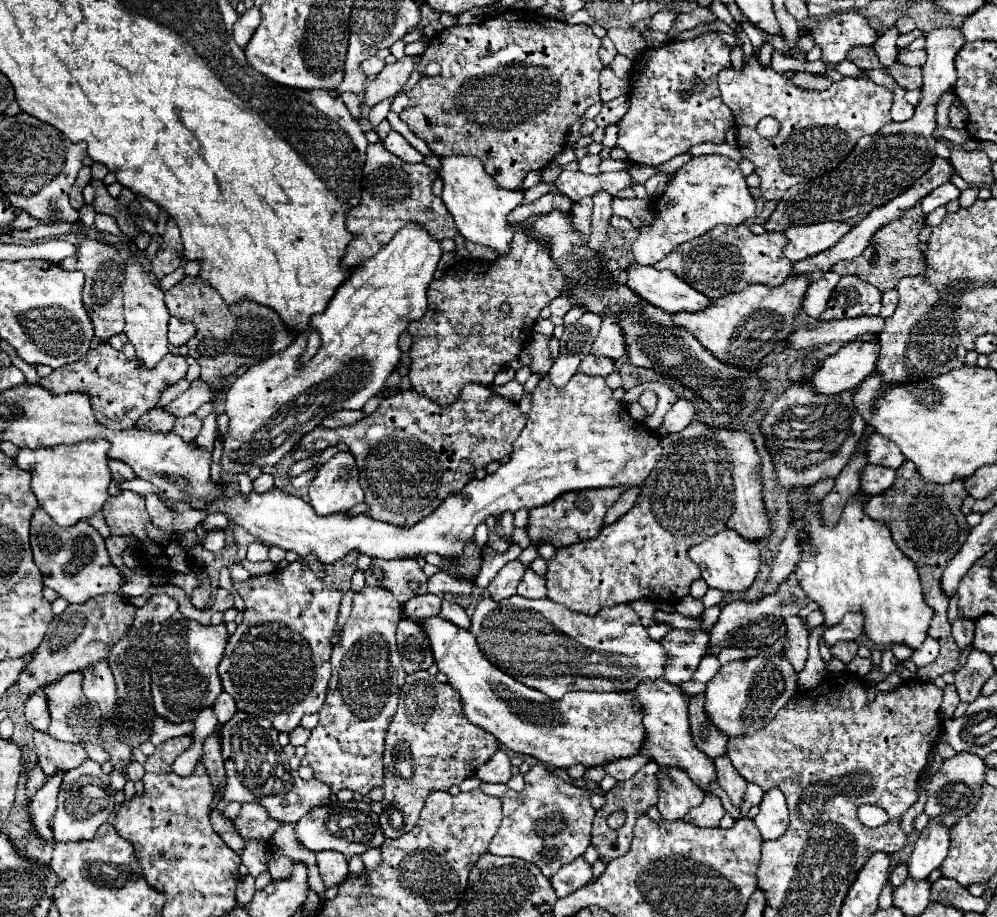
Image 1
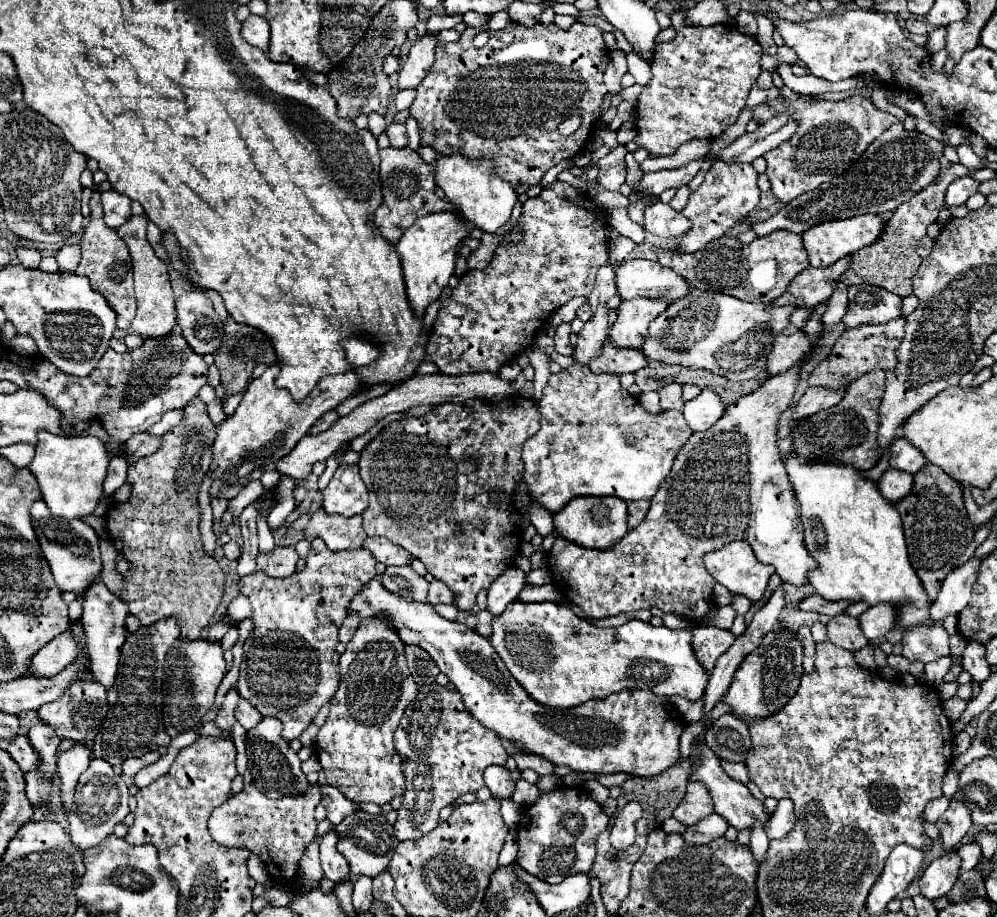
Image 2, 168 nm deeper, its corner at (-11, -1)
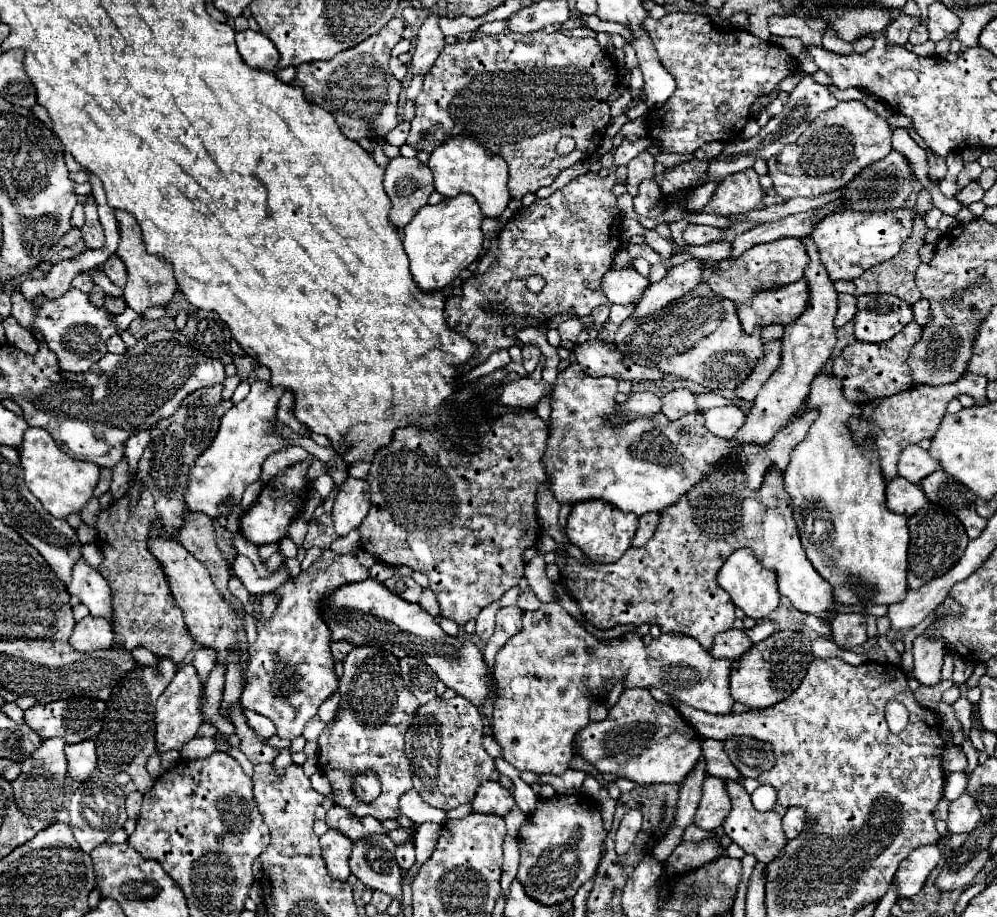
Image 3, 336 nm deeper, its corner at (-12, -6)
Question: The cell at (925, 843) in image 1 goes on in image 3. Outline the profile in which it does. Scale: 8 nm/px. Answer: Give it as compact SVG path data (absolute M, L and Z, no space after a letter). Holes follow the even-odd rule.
M961 794L961 798L953 800L949 804L949 818L947 818L947 828L951 834L961 834L961 832L971 832L973 826L981 820L979 808L969 798L969 794Z

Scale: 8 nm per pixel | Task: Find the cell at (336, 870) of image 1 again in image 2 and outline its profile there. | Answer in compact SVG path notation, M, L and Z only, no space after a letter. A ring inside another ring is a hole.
M330 829L328 833L324 833L320 837L320 861L322 861L322 871L326 879L332 881L340 881L348 875L348 861L336 851L336 841L338 841L338 833L334 829Z

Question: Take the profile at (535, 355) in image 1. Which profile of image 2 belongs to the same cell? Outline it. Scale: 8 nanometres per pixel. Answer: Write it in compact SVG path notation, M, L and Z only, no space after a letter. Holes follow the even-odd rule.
M562 323L558 329L556 329L556 335L554 335L554 341L556 341L556 351L562 353L562 355L572 355L574 353L574 347L570 345L570 323Z

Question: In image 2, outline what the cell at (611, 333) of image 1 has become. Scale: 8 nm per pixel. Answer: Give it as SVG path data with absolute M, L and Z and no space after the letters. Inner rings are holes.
M636 297L630 301L622 301L618 307L618 319L610 329L610 339L616 347L632 347L640 349L648 335L648 325L656 319L668 301L652 301L650 297Z

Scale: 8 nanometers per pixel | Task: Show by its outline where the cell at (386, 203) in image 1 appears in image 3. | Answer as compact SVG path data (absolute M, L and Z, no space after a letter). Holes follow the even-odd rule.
M391 158L385 168L385 192L393 202L389 222L401 232L411 218L427 204L433 188L433 174L417 158Z

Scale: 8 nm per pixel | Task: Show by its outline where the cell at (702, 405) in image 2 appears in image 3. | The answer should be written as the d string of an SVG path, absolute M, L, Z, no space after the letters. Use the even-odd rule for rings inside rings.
M719 406L719 408L709 408L703 412L705 416L705 428L721 438L731 438L739 428L741 422L745 420L745 412L737 406Z

